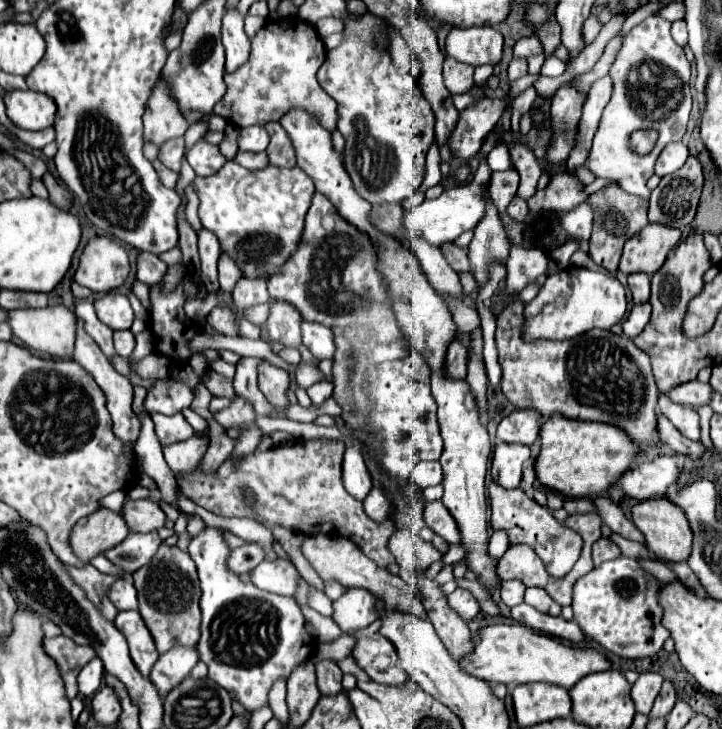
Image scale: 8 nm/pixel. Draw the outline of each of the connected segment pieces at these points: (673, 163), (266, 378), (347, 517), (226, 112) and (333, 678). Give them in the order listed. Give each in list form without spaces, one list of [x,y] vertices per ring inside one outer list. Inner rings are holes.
[[[674,142],[674,144],[666,146],[658,156],[656,174],[666,176],[666,174],[672,174],[672,172],[680,170],[684,166],[684,162],[688,160],[688,156],[690,156],[690,152],[682,142]]]
[[[262,360],[258,364],[258,388],[280,410],[288,406],[288,400],[286,400],[288,386],[290,386],[290,376],[286,370],[272,366],[268,360]]]
[[[302,440],[292,446],[276,446],[266,452],[254,450],[252,454],[246,454],[242,458],[228,458],[222,462],[222,466],[214,474],[206,474],[200,464],[186,474],[178,474],[178,486],[182,494],[190,500],[194,500],[198,506],[226,518],[252,518],[260,522],[266,528],[282,526],[288,530],[302,530],[306,534],[316,534],[322,526],[322,534],[338,534],[342,538],[352,540],[370,560],[374,560],[380,568],[386,568],[388,564],[394,564],[396,558],[388,550],[390,536],[398,530],[392,518],[386,518],[384,522],[374,522],[364,512],[364,504],[350,496],[342,484],[342,456],[344,456],[344,444],[334,440]],[[244,488],[252,492],[254,502],[248,500],[244,494]]]
[[[298,16],[266,22],[252,38],[252,52],[244,66],[224,74],[228,86],[224,98],[214,106],[214,114],[224,116],[234,126],[268,124],[280,120],[294,106],[306,108],[326,130],[334,132],[338,122],[338,106],[316,80],[318,68],[326,60],[326,46],[316,28]]]
[[[334,660],[318,662],[318,690],[322,696],[336,696],[336,694],[344,692],[342,670]]]

